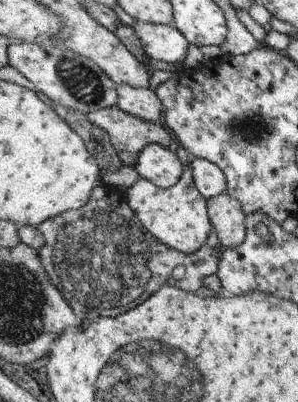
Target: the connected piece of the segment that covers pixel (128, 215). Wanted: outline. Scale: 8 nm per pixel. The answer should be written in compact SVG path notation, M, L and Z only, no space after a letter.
M97 183L86 205L47 219L37 228L45 237L44 247L38 252L42 265L76 315L82 318L82 327L89 326L99 317L116 317L134 309L166 284L187 292L204 293L205 277L217 273L219 248L204 244L196 253L187 254L166 247L138 221L124 190L110 184Z

